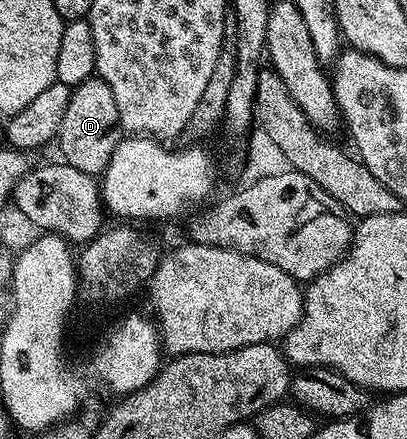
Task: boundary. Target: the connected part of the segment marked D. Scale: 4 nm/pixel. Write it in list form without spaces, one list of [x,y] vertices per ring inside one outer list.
[[[97,76],[73,87],[56,139],[56,146],[62,149],[61,161],[67,162],[72,168],[80,168],[80,172],[100,176],[105,172],[108,160],[112,160],[112,152],[116,152],[119,141],[120,112],[116,112],[112,88],[108,88],[108,84],[104,84],[104,80]]]

